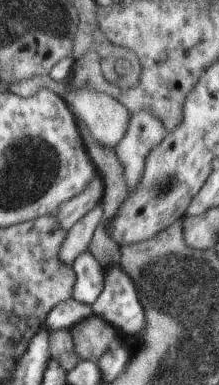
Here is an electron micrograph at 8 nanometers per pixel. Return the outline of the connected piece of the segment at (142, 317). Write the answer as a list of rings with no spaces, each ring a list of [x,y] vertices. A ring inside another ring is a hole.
[[[123,269],[105,270],[105,287],[91,304],[93,314],[106,319],[123,335],[141,335],[146,329],[146,310],[139,301],[135,282]]]

